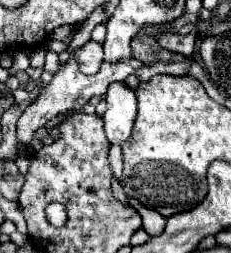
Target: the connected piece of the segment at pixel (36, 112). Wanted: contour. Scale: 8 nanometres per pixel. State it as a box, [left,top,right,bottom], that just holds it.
[16,56,192,150]

